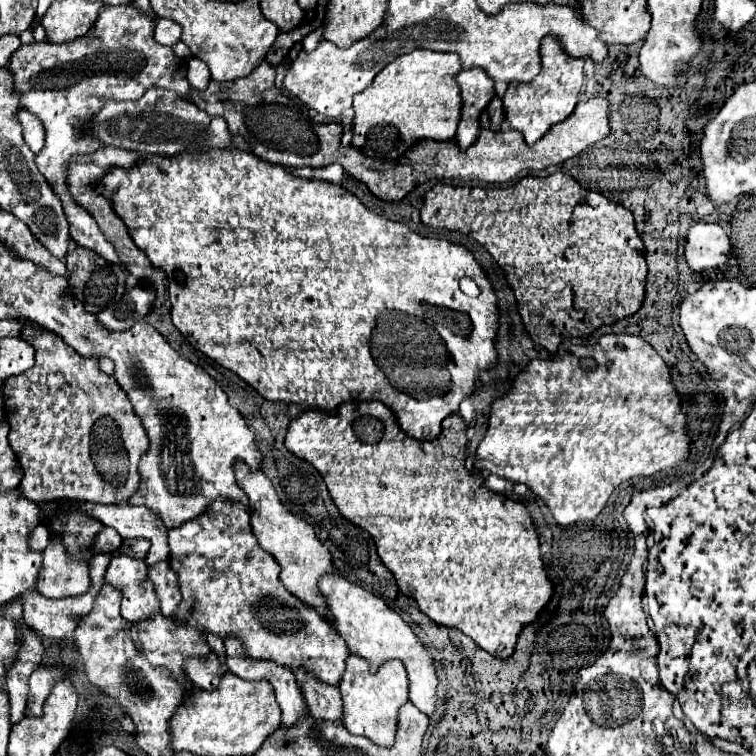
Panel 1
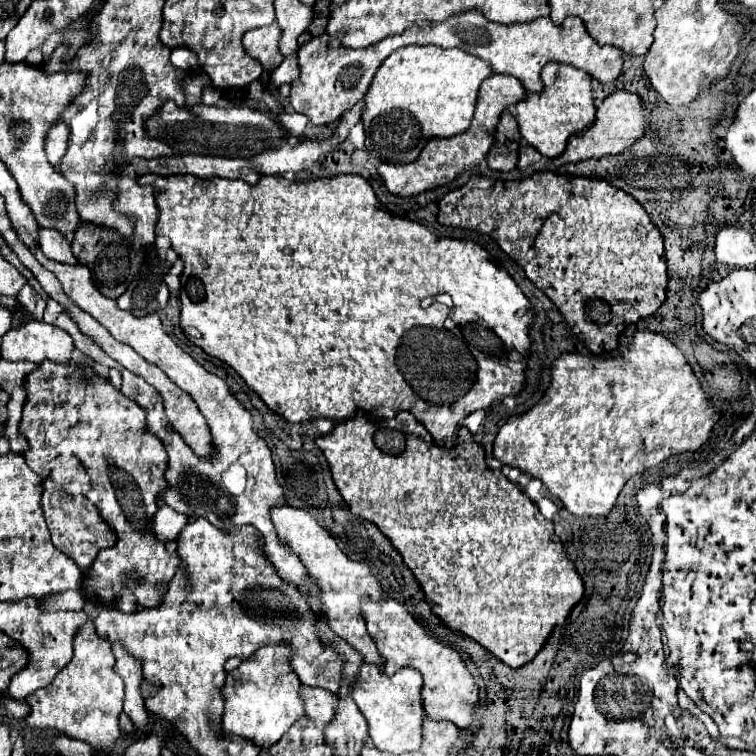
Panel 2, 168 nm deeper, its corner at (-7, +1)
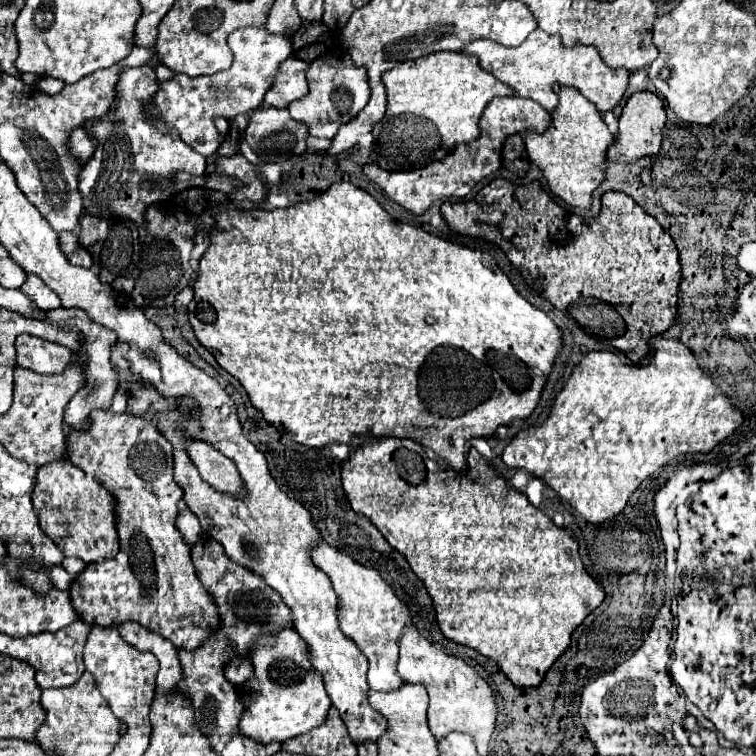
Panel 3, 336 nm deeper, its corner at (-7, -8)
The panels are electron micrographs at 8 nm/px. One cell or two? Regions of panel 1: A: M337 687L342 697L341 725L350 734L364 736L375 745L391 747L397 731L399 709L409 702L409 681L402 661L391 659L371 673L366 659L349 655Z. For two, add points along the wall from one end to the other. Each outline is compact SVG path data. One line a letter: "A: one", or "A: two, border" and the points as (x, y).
A: one

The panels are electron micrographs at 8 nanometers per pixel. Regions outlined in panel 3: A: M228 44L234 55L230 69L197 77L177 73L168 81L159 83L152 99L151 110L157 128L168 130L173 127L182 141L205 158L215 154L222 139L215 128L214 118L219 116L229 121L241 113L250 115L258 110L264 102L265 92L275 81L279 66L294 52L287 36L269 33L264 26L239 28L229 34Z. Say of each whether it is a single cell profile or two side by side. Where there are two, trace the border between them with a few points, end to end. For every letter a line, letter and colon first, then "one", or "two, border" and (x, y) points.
A: one

